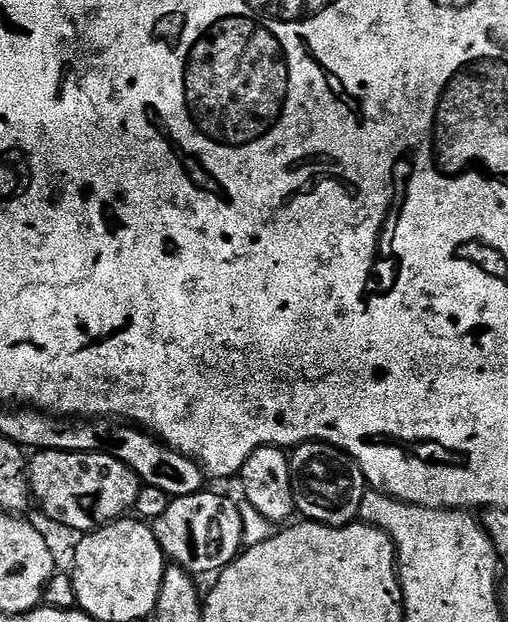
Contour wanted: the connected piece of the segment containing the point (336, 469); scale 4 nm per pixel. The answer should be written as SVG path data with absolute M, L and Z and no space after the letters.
M310 440L309 443L299 444L292 449L289 465L297 512L305 515L302 517L306 521L341 528L360 517L367 485L361 467L349 457L348 452L330 444L321 444L318 440Z

